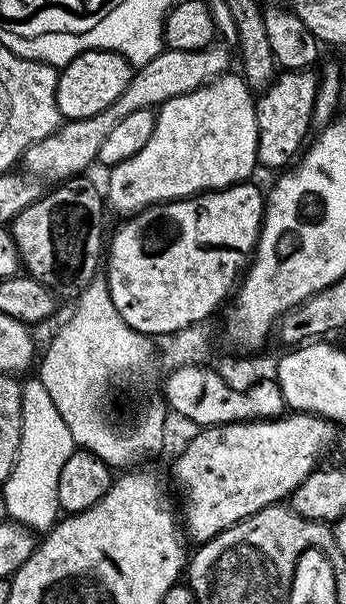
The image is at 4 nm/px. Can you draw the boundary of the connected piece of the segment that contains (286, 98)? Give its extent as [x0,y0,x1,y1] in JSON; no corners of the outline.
[256,70,319,169]

